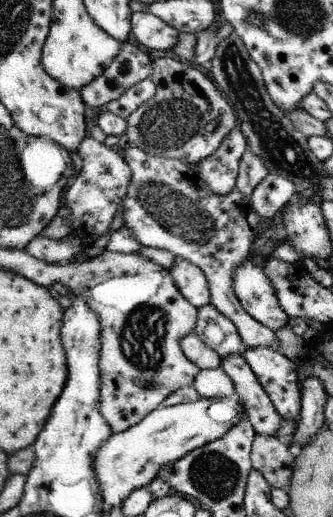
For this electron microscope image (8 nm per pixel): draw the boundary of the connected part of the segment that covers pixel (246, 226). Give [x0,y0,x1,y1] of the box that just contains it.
[117,147,281,352]

